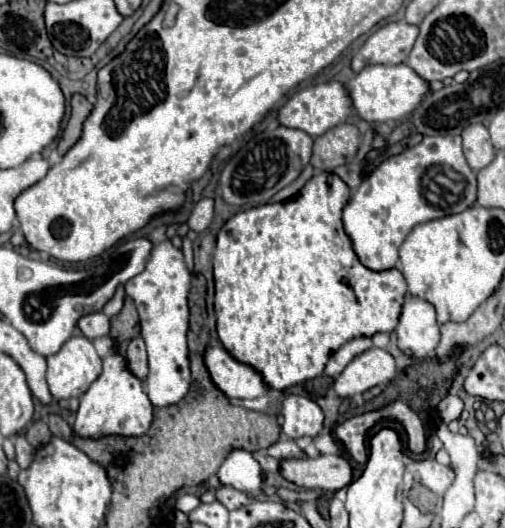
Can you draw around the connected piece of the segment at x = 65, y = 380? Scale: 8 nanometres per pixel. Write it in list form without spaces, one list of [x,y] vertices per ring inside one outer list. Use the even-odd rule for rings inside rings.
[[[71,336],[57,354],[47,356],[47,386],[57,400],[77,398],[101,374],[101,358],[89,338]]]

